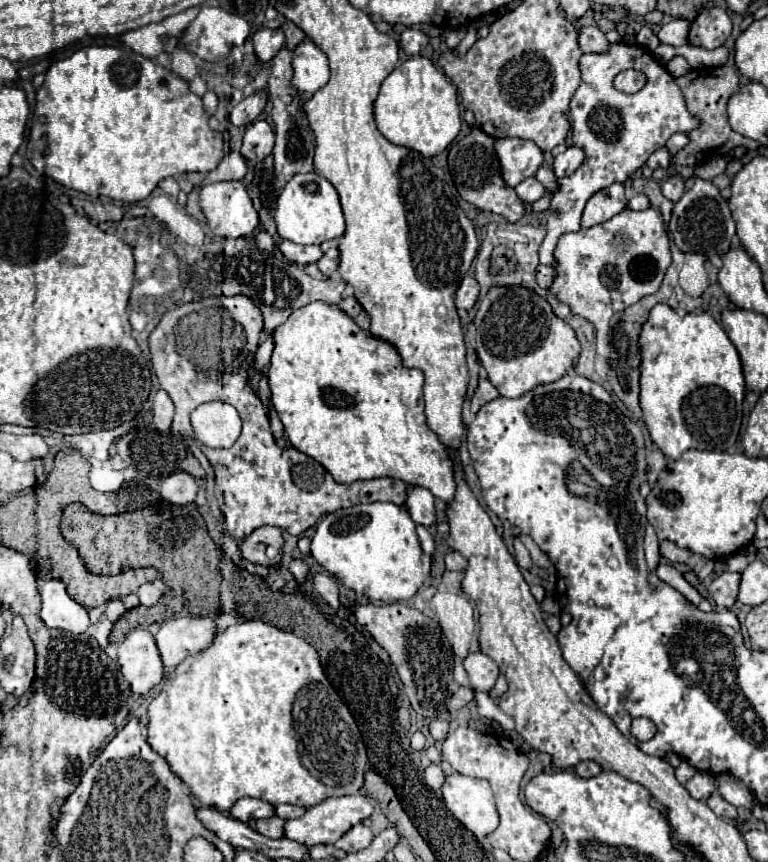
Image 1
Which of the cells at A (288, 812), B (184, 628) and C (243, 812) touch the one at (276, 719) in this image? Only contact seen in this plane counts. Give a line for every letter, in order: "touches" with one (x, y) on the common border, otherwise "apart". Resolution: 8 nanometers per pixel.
A: touches (291, 804)
B: touches (197, 652)
C: touches (251, 798)

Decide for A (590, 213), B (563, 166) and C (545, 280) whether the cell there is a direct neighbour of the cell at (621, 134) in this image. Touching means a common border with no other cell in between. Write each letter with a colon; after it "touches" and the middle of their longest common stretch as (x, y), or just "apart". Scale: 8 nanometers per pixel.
A: touches (593, 194)
B: touches (580, 164)
C: touches (546, 266)

